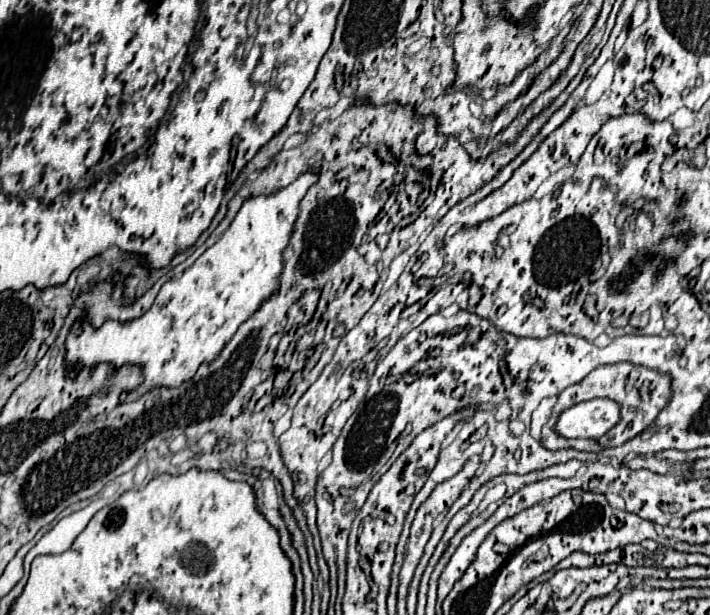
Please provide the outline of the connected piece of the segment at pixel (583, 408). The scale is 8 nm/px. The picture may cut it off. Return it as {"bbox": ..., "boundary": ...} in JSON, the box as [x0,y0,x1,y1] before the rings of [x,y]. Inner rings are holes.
{"bbox":[554,398,620,438],"boundary":[[[594,398],[566,408],[554,430],[562,438],[600,438],[620,420],[618,404],[614,400]]]}

